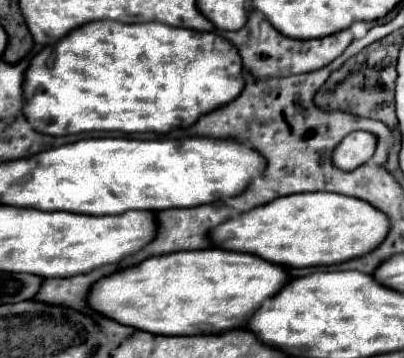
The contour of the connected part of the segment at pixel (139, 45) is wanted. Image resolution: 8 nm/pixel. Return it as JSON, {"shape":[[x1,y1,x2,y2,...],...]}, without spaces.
{"shape":[[94,21,72,29,58,43,42,47,30,59,22,83,22,113,34,131,50,137,92,131,168,133,176,127,188,127,200,113,224,105,224,101,240,93,240,85,242,61,238,49,216,33,178,29,164,23,126,25,118,21]]}

